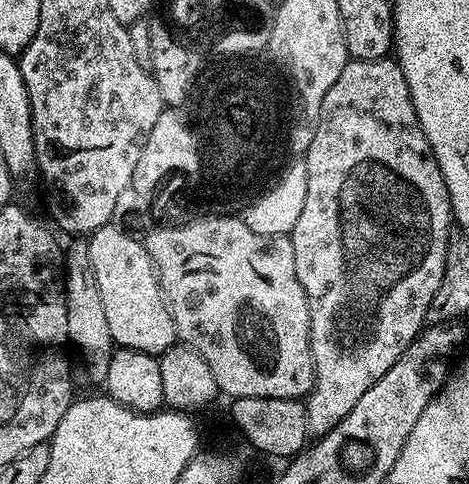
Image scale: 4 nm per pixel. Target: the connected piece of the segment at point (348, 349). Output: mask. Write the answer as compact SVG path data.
M349 59L348 65L338 74L338 82L326 90L326 98L322 98L322 106L314 127L310 132L308 151L302 156L306 166L306 206L302 206L302 215L294 222L294 230L290 234L294 246L294 270L298 274L298 282L302 282L302 290L306 290L306 298L310 306L310 350L314 366L314 382L306 397L306 422L309 433L313 437L325 436L354 406L358 406L358 398L398 362L398 358L412 341L420 335L428 318L430 298L434 298L434 290L438 290L438 282L442 282L442 270L446 262L446 242L453 227L452 203L446 190L446 182L442 178L442 170L430 150L430 142L426 142L426 134L418 122L418 114L414 110L414 102L410 98L410 86L406 86L406 74L402 74L395 59L354 60Z

